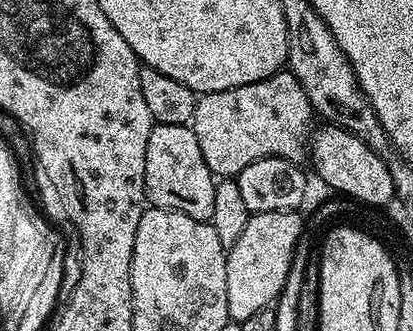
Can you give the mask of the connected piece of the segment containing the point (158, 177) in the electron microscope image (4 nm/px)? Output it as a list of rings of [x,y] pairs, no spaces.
[[[154,124],[144,161],[146,197],[153,206],[208,221],[212,217],[215,182],[216,176],[208,169],[204,153],[200,153],[200,141],[196,141],[193,130],[187,124]]]

